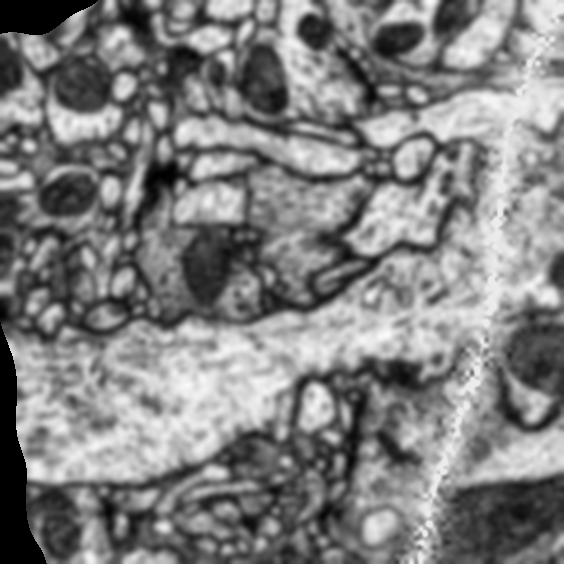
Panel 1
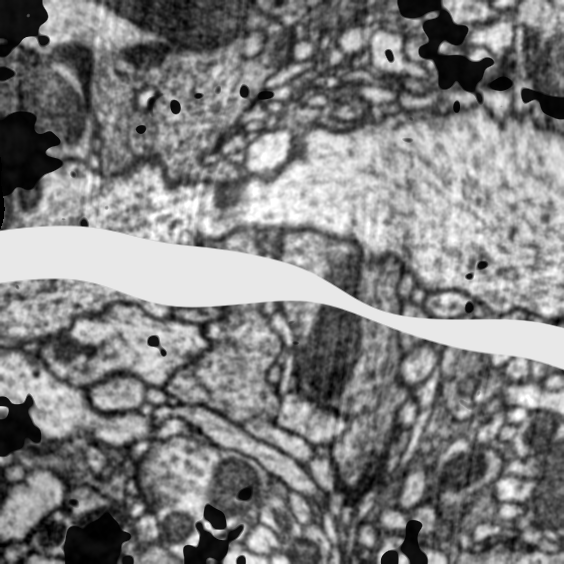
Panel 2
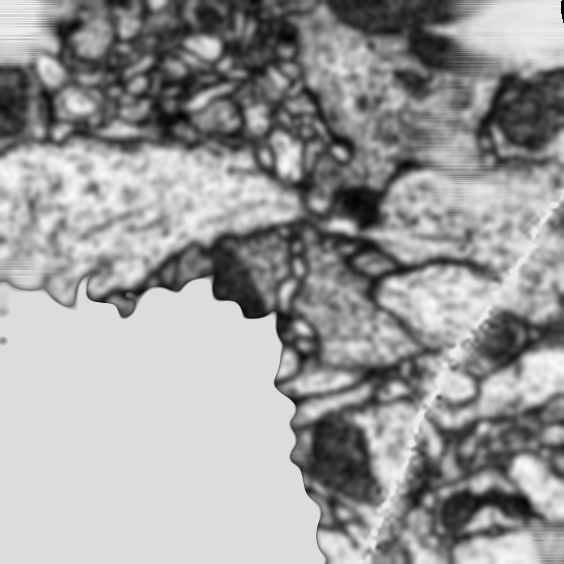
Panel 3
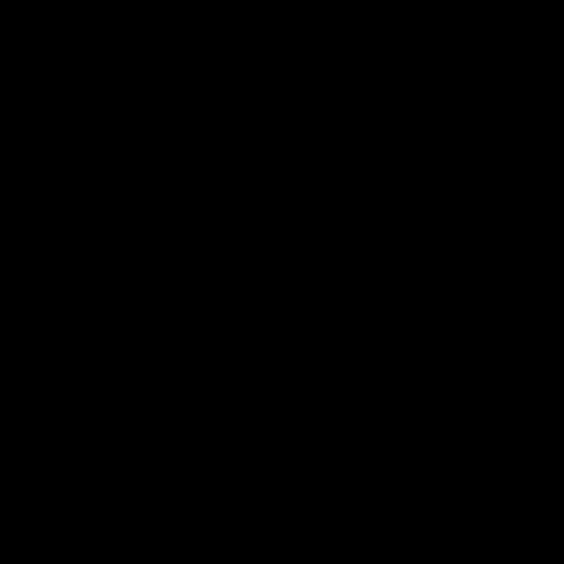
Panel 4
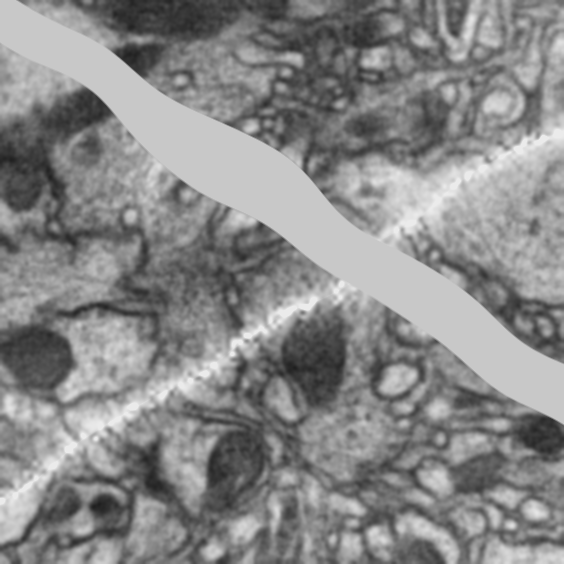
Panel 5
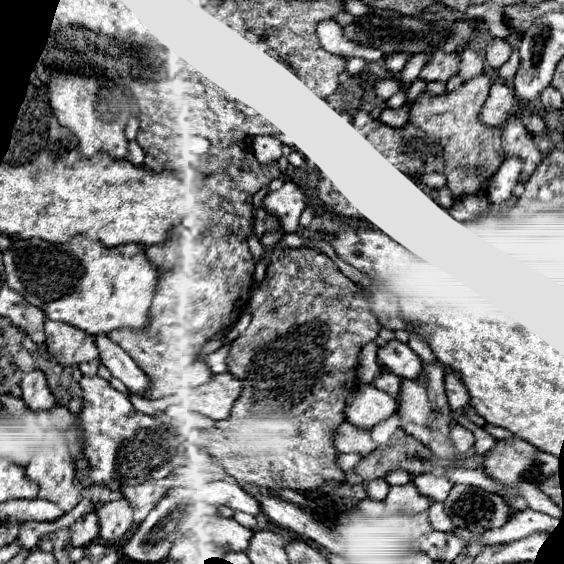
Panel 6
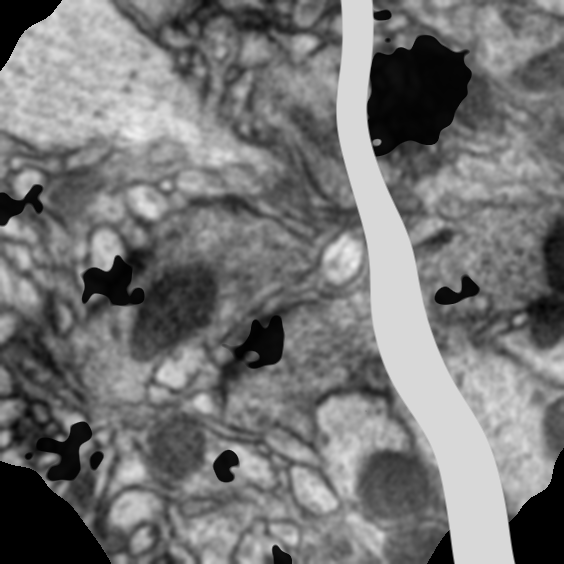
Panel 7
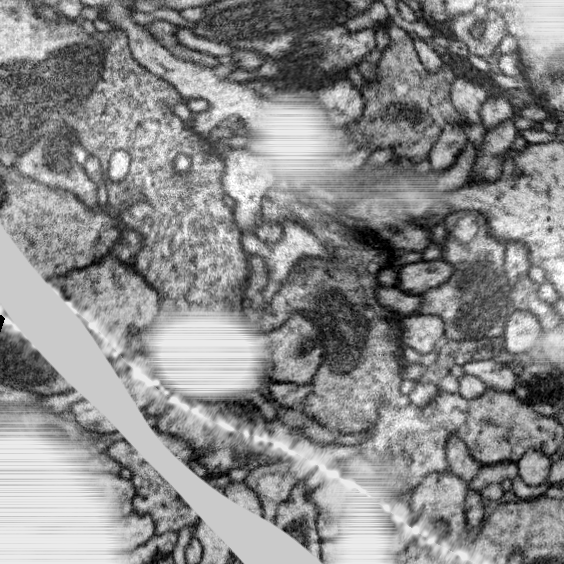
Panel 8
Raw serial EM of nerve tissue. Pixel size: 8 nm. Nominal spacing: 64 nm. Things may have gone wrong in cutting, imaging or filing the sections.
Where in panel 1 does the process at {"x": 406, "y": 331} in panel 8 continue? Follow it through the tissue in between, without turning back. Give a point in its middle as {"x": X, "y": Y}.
{"x": 122, "y": 282}

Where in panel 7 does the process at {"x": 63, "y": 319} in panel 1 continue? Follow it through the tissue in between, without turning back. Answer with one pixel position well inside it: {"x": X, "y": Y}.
{"x": 29, "y": 179}

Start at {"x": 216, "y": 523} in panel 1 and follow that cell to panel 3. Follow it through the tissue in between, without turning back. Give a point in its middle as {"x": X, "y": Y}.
{"x": 139, "y": 84}

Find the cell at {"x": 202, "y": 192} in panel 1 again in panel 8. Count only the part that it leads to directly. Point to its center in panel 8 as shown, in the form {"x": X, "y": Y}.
{"x": 292, "y": 353}

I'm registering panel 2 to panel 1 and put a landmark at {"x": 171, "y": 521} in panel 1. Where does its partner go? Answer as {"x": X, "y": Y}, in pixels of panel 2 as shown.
{"x": 446, "y": 50}

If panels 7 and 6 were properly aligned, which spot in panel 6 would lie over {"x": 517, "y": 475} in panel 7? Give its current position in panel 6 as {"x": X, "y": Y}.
{"x": 4, "y": 203}

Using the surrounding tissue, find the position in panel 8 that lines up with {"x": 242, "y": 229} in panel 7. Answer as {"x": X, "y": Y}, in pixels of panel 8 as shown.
{"x": 339, "y": 243}

